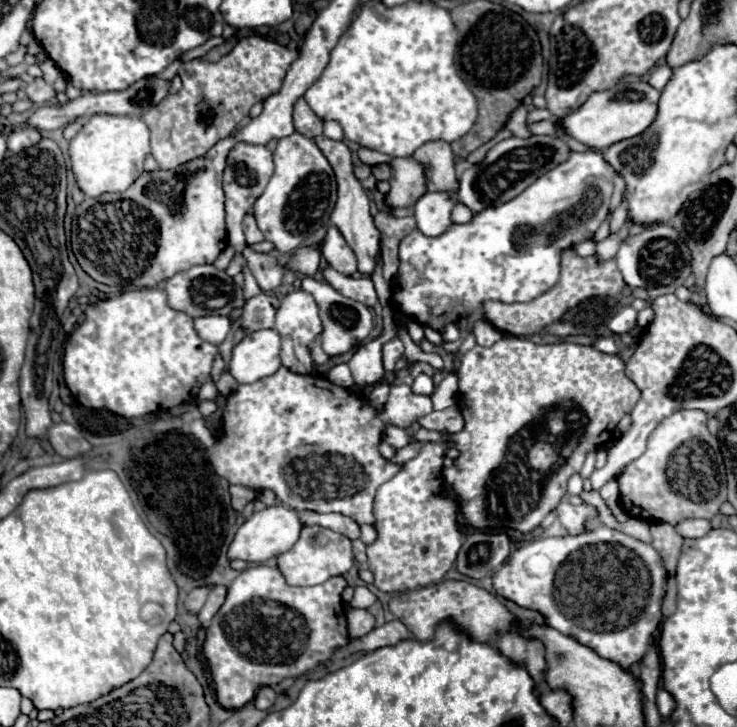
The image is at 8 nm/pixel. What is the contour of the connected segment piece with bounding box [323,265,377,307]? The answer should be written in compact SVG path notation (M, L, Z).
M327 265L323 269L323 277L327 279L327 283L337 289L339 293L343 293L345 297L353 297L355 301L365 303L367 307L375 307L377 303L377 293L373 287L373 281L369 279L351 279L347 275L337 273L331 265Z

